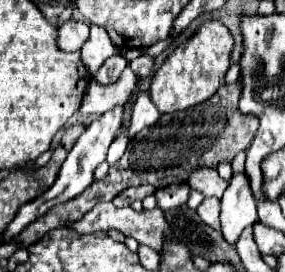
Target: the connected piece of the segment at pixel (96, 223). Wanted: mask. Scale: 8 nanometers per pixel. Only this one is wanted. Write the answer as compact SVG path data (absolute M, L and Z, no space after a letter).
M111 202L97 204L91 212L87 212L87 216L73 222L69 228L79 234L115 228L125 236L133 236L139 244L151 246L155 250L159 250L163 236L171 234L171 228L167 228L167 222L163 220L163 210L159 206L155 206L153 210L135 212L131 206L115 208Z

